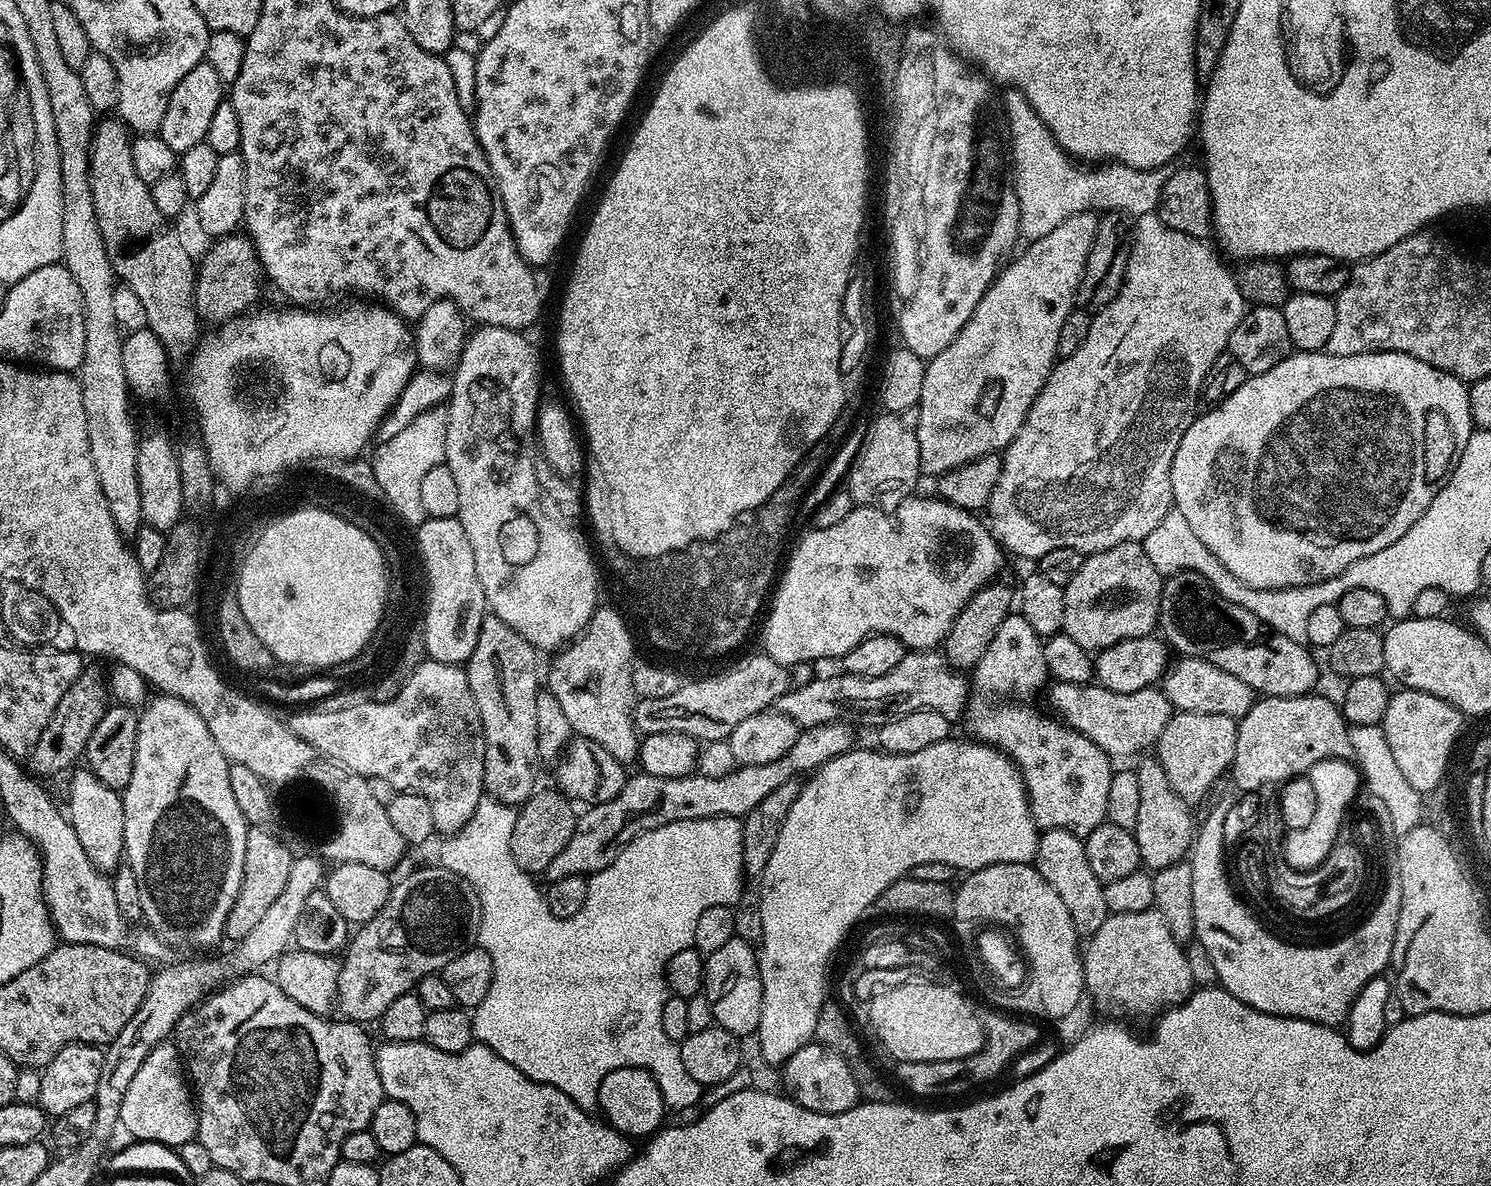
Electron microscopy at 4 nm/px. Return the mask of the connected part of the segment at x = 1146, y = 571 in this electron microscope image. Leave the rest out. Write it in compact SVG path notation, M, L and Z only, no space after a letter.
M1126 541L1110 549L1085 555L1078 574L1064 588L1066 618L1063 635L1074 638L1095 654L1123 640L1151 636L1160 623L1160 603L1165 577L1161 576L1150 558L1146 558L1143 543Z

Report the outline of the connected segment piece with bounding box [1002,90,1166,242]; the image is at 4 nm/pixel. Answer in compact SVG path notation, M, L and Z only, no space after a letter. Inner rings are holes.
M1015 90L1005 91L1002 103L1010 141L1012 179L1020 207L1020 235L1025 241L1046 238L1050 230L1066 222L1066 218L1074 218L1074 214L1125 212L1135 218L1159 209L1166 179L1161 169L1138 170L1115 162L1103 166L1081 166L1062 150L1062 146L1058 146L1024 95Z

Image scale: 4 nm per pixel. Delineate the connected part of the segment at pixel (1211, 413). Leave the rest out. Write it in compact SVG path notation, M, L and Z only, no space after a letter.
M1296 350L1282 362L1278 362L1278 366L1274 366L1274 370L1266 370L1257 376L1249 376L1246 382L1242 382L1242 386L1238 386L1238 390L1234 390L1234 394L1230 394L1230 398L1226 398L1221 404L1209 407L1204 411L1201 411L1193 420L1186 430L1186 434L1182 434L1182 442L1179 443L1177 453L1174 454L1172 503L1175 511L1185 516L1186 522L1193 528L1194 534L1198 534L1198 539L1206 546L1206 550L1210 550L1210 554L1214 554L1214 558L1218 558L1218 562L1222 562L1222 566L1226 566L1226 570L1230 570L1230 574L1234 574L1234 578L1238 578L1246 586L1255 588L1293 588L1303 584L1322 582L1326 578L1334 578L1334 574L1342 574L1342 570L1346 570L1346 566L1350 566L1350 562L1358 562L1358 558L1362 558L1366 554L1378 554L1378 550L1386 550L1386 546L1390 546L1390 542L1398 542L1398 538L1402 538L1402 534L1406 534L1406 530L1410 530L1410 526L1414 526L1414 522L1418 522L1418 518L1422 518L1422 514L1426 514L1426 506L1430 506L1430 502L1434 502L1434 494L1438 494L1438 490L1442 490L1442 486L1446 486L1446 482L1454 474L1454 466L1458 466L1458 458L1462 458L1462 450L1466 450L1466 442L1470 442L1474 431L1470 414L1468 384L1458 379L1457 376L1451 376L1448 372L1438 370L1410 354L1401 352L1367 352L1353 356L1331 356L1327 350L1319 352Z

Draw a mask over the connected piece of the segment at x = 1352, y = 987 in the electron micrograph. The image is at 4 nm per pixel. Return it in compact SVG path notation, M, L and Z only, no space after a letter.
M1220 805L1216 812L1216 816L1208 816L1202 820L1202 826L1197 827L1194 837L1194 853L1191 855L1190 863L1192 865L1192 877L1194 878L1194 926L1196 927L1195 939L1205 947L1206 954L1210 954L1210 959L1214 962L1217 970L1217 978L1219 987L1226 989L1230 994L1234 994L1234 998L1238 998L1246 1006L1250 1006L1259 1012L1265 1012L1271 1016L1289 1016L1295 1020L1309 1020L1315 1024L1327 1024L1329 1026L1340 1026L1348 1019L1348 1012L1351 1010L1352 1003L1355 1001L1356 995L1364 986L1375 976L1381 975L1385 969L1389 967L1392 958L1392 947L1394 946L1394 934L1392 928L1392 898L1381 891L1378 896L1378 906L1373 908L1367 916L1364 917L1362 923L1353 928L1349 936L1343 936L1342 939L1334 941L1333 944L1322 944L1319 946L1301 946L1299 944L1288 944L1285 940L1279 938L1269 932L1251 912L1248 911L1244 901L1236 895L1236 889L1232 887L1231 879L1226 871L1226 848L1221 841L1221 821L1226 818L1228 806Z

